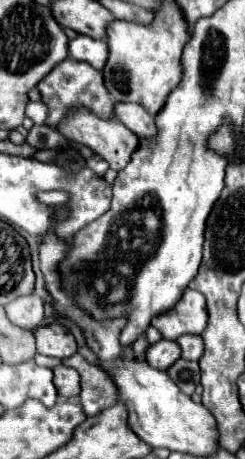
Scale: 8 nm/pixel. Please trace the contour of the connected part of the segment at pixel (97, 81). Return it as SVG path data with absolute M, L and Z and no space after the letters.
M66 58L60 64L56 64L56 68L52 68L52 72L48 72L48 76L44 76L44 80L40 80L36 88L40 90L42 102L48 106L46 126L52 130L58 130L58 124L76 108L84 108L102 120L116 118L114 100L108 96L108 90L104 88L102 72L94 70L90 64Z

